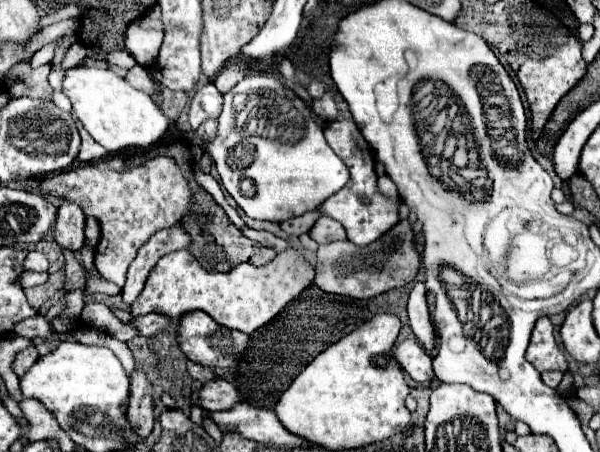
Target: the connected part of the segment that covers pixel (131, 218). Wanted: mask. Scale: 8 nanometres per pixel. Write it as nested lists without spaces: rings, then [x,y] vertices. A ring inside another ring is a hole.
[[[158,155],[140,167],[112,171],[94,165],[78,165],[38,181],[40,193],[78,203],[86,215],[100,221],[102,239],[94,249],[94,265],[100,275],[118,287],[124,287],[126,271],[138,249],[150,239],[158,227],[176,225],[190,207],[190,187],[172,157]]]

